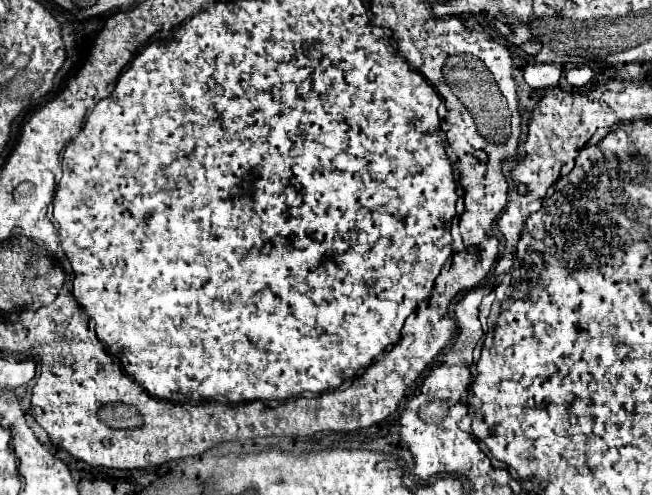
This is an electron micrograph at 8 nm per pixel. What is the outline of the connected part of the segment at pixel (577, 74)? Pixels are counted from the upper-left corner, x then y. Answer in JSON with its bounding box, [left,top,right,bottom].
[565,66,593,86]

